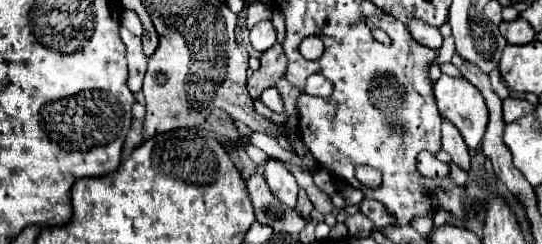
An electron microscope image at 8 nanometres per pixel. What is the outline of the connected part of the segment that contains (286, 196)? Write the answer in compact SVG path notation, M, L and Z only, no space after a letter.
M268 158L264 164L264 178L272 190L272 194L288 204L290 208L296 206L296 196L298 196L298 184L294 174L286 168L286 164L278 158Z

